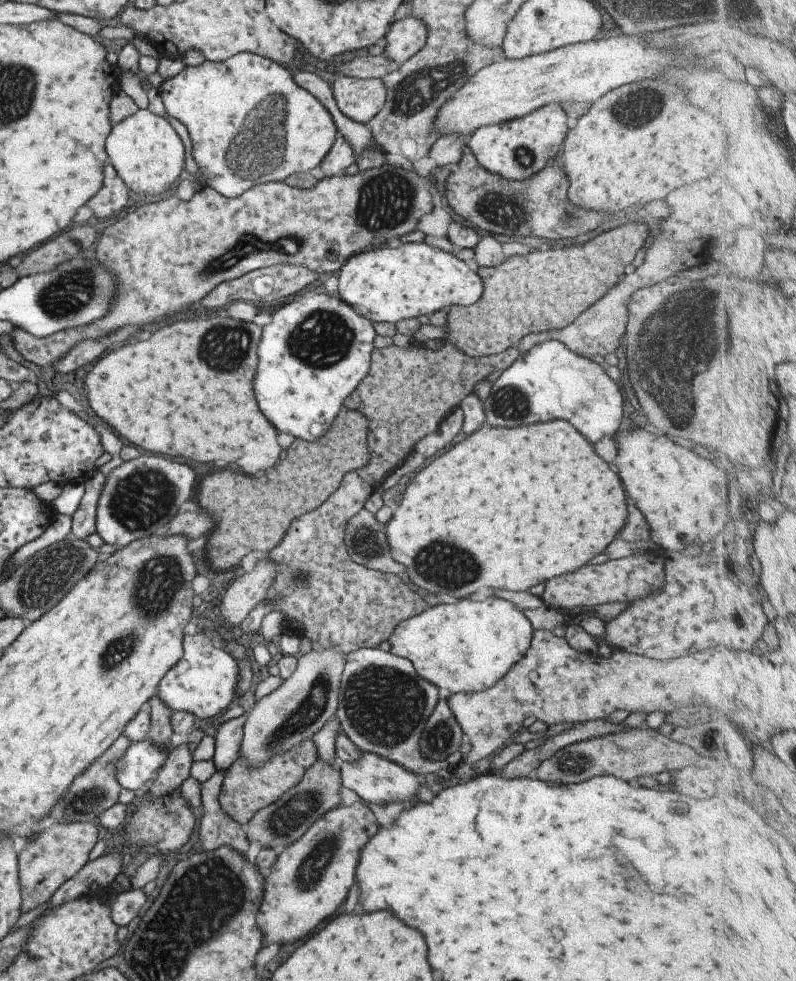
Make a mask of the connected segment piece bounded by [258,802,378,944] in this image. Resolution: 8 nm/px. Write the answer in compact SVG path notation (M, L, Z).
M354 802L348 807L340 804L316 820L304 836L277 855L276 862L272 868L269 868L270 874L264 880L262 908L258 912L258 924L266 934L266 944L300 940L312 930L316 930L324 920L328 920L328 916L336 914L336 910L342 906L354 884L360 850L376 832L378 832L378 820L374 816L373 809L366 802Z

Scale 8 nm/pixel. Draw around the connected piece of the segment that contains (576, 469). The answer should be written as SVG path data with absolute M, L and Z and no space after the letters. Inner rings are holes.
M552 420L520 426L520 428L494 428L486 421L481 428L469 434L462 442L454 444L450 450L434 458L430 465L423 468L412 482L398 489L399 502L394 505L392 518L387 522L386 540L390 546L390 556L406 568L404 577L412 584L426 590L426 593L434 594L440 588L454 588L456 584L456 598L474 594L480 588L506 588L506 590L529 591L532 586L546 582L554 576L574 572L610 544L610 540L616 538L616 534L622 530L628 511L624 502L624 488L616 472L592 450L590 442L572 428L572 424L564 420Z

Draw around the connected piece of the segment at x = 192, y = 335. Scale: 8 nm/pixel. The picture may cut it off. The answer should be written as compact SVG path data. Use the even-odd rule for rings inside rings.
M210 316L182 320L156 330L148 340L126 344L98 360L86 376L88 402L97 417L138 448L192 462L222 460L242 464L242 472L270 470L280 458L278 432L260 412L252 380L258 366L262 327L251 322Z

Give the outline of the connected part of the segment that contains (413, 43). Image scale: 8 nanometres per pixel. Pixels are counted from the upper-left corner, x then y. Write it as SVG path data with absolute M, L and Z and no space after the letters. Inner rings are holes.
M412 15L392 22L384 34L387 44L383 55L390 62L404 64L426 44L426 34L426 24L420 18L412 18Z

